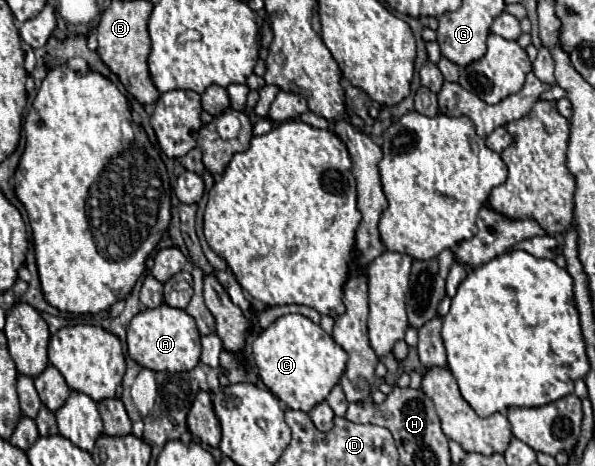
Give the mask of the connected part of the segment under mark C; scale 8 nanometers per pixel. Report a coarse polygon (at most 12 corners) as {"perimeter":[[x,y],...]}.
{"perimeter":[[282,315],[252,341],[288,409],[324,401],[346,353],[320,325]]}

